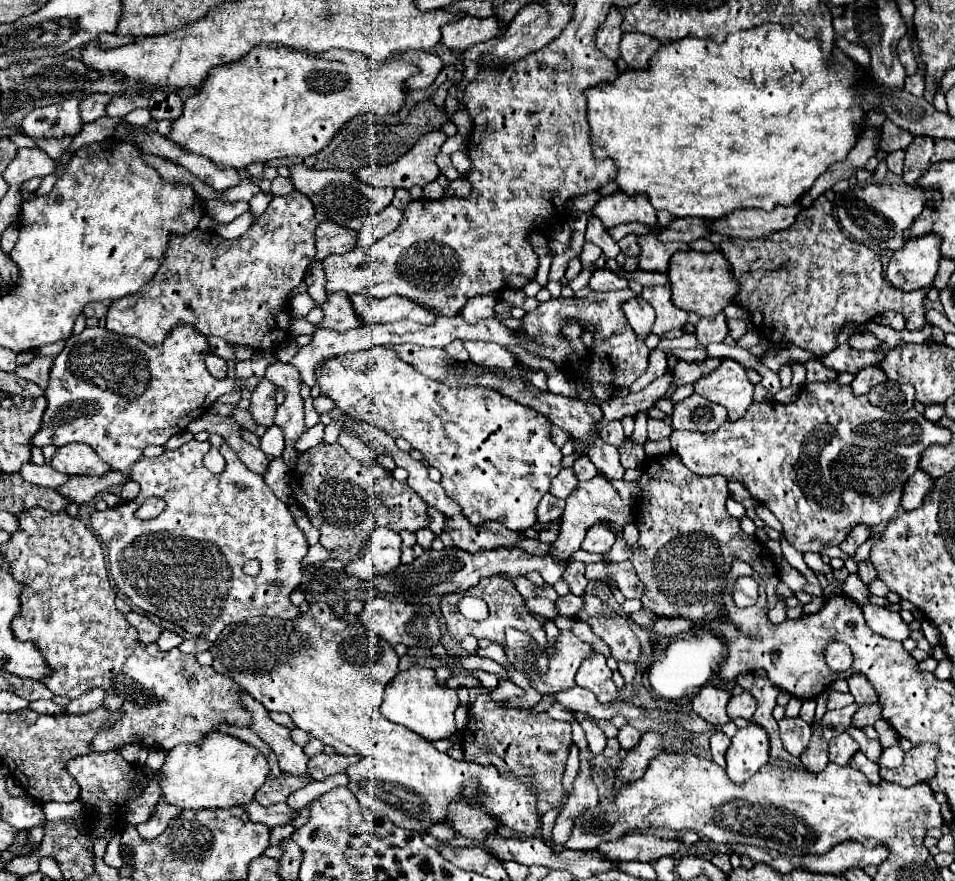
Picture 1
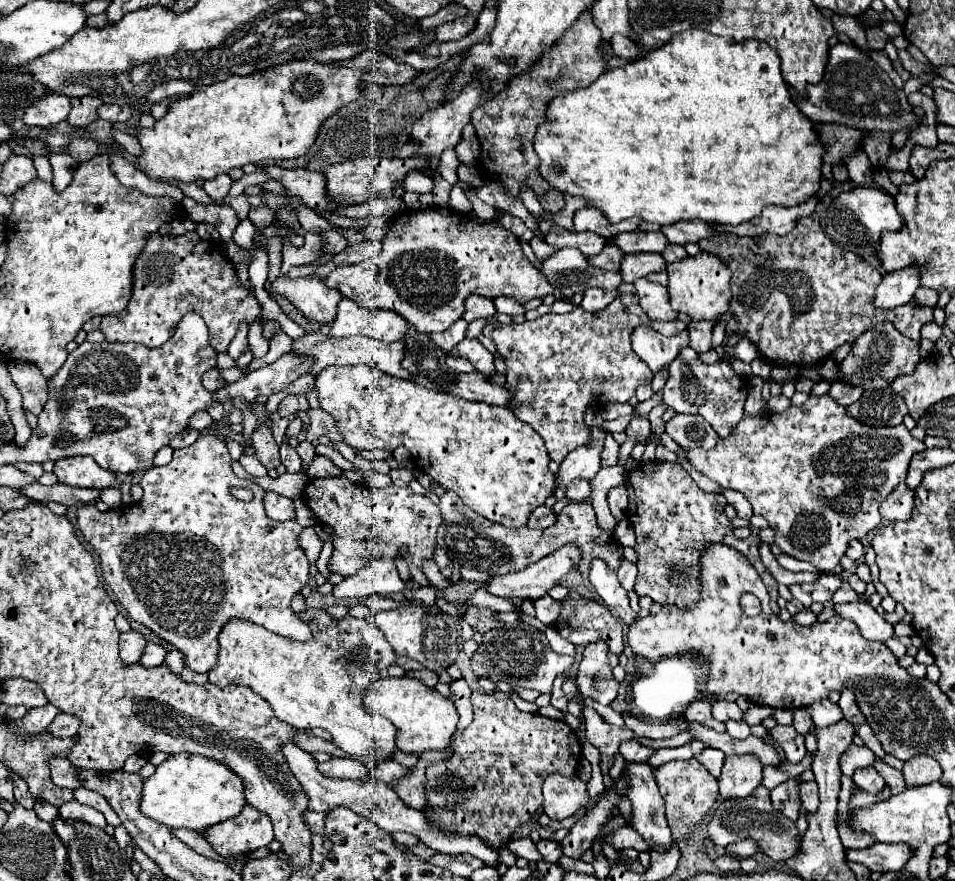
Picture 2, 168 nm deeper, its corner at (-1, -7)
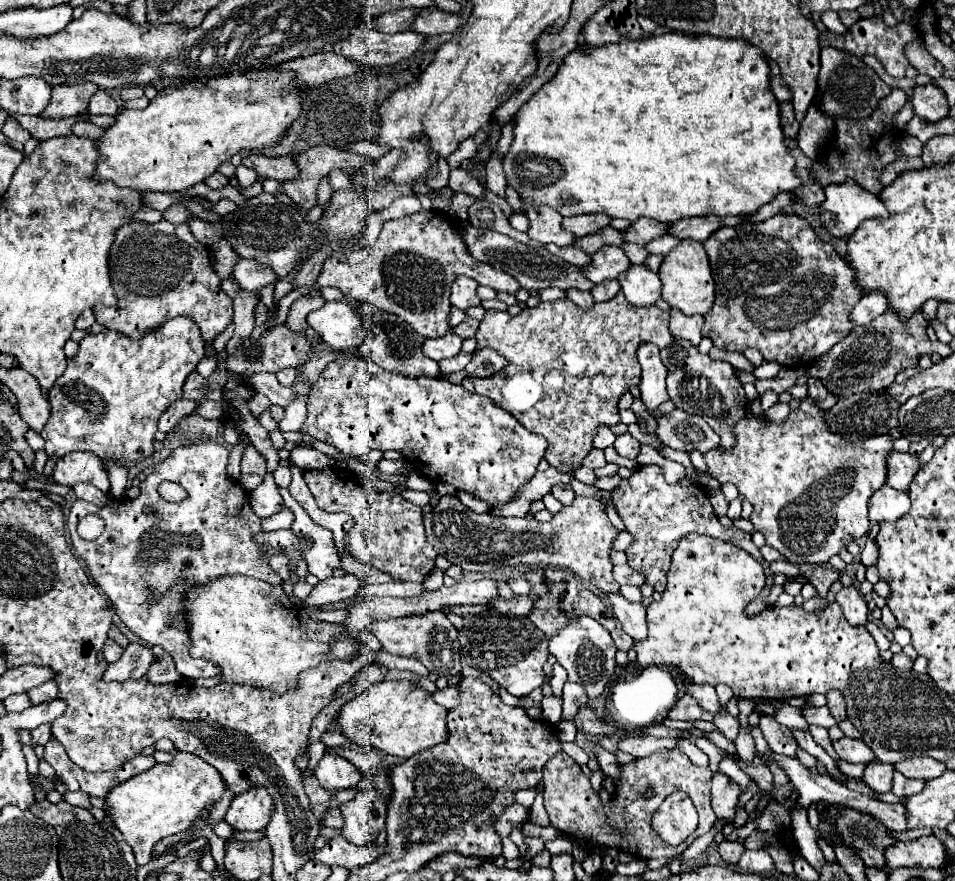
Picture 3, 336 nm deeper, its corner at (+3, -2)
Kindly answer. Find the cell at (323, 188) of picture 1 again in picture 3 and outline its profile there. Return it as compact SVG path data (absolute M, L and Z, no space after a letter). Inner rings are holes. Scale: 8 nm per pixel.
M250 154L242 160L244 166L252 168L258 172L258 176L262 178L274 178L278 182L288 182L288 180L296 180L300 176L300 170L296 166L296 162L288 156L284 158L268 158L262 154Z

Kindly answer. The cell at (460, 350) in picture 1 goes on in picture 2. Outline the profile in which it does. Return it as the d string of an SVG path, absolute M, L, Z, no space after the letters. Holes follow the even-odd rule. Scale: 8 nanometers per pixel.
M448 357L448 359L446 359L446 363L448 363L448 367L450 367L450 369L460 371L460 373L472 373L472 371L476 371L476 369L472 369L472 363L468 363L468 361L464 361L464 359Z

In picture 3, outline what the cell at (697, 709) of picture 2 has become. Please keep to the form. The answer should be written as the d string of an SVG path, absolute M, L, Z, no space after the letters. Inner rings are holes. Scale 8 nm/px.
M684 694L684 696L676 702L676 706L674 706L672 712L668 714L668 718L672 718L672 720L698 720L698 718L702 718L702 720L712 720L712 716L710 716L708 712L704 712L690 694Z

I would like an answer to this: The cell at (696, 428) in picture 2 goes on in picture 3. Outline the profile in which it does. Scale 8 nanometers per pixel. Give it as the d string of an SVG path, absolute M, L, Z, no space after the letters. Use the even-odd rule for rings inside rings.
M674 410L670 414L664 414L660 420L658 420L658 438L674 448L674 450L684 450L684 452L690 452L690 450L698 450L698 452L708 452L712 448L716 448L720 444L720 436L716 436L716 432L708 426L708 422L696 414L686 414L684 410Z

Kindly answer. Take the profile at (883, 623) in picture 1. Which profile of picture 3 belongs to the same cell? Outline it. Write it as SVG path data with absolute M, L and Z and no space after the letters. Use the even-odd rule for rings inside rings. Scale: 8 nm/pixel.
M856 586L842 588L842 590L836 594L836 602L840 604L846 620L848 620L852 626L866 626L866 624L868 624L868 616L870 616L868 602L864 600L864 596L858 592Z

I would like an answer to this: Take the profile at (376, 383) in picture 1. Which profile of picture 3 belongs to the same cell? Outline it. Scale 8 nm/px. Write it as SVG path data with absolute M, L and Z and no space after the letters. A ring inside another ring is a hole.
M338 358L322 370L308 396L308 418L302 432L354 456L368 454L370 450L400 450L410 464L422 468L416 472L424 478L448 482L474 498L488 502L490 508L506 504L516 496L520 486L536 474L538 462L546 450L544 436L526 430L492 400L470 394L462 386L446 380L432 380L426 376L406 378L396 372L382 370L364 358Z

